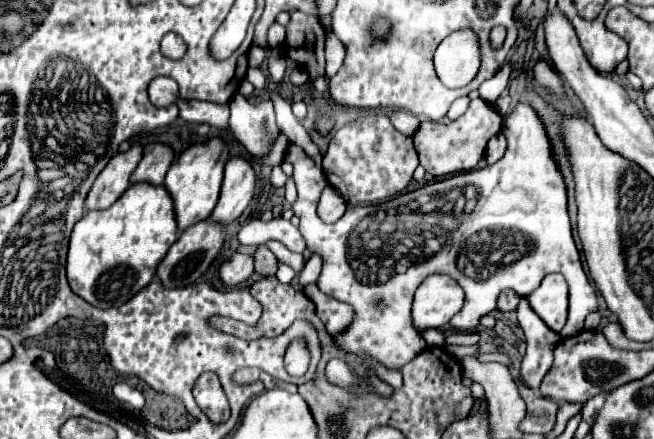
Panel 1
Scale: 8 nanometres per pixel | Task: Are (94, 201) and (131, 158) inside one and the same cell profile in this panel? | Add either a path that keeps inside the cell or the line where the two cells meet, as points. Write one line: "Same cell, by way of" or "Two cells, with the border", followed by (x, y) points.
Same cell, by way of (96, 190)

